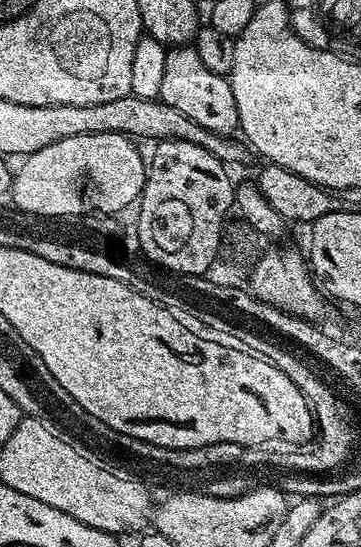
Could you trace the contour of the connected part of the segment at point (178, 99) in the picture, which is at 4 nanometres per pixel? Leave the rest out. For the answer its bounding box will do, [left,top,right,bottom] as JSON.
[160,45,239,136]

